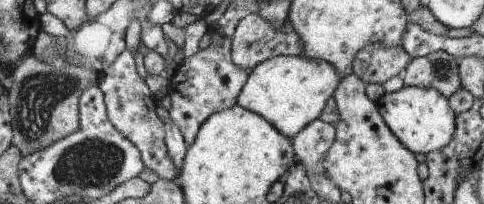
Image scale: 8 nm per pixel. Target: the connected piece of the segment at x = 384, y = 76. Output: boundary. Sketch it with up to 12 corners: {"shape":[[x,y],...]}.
{"shape":[[377,42],[358,53],[351,72],[382,86],[411,60],[402,45]]}

